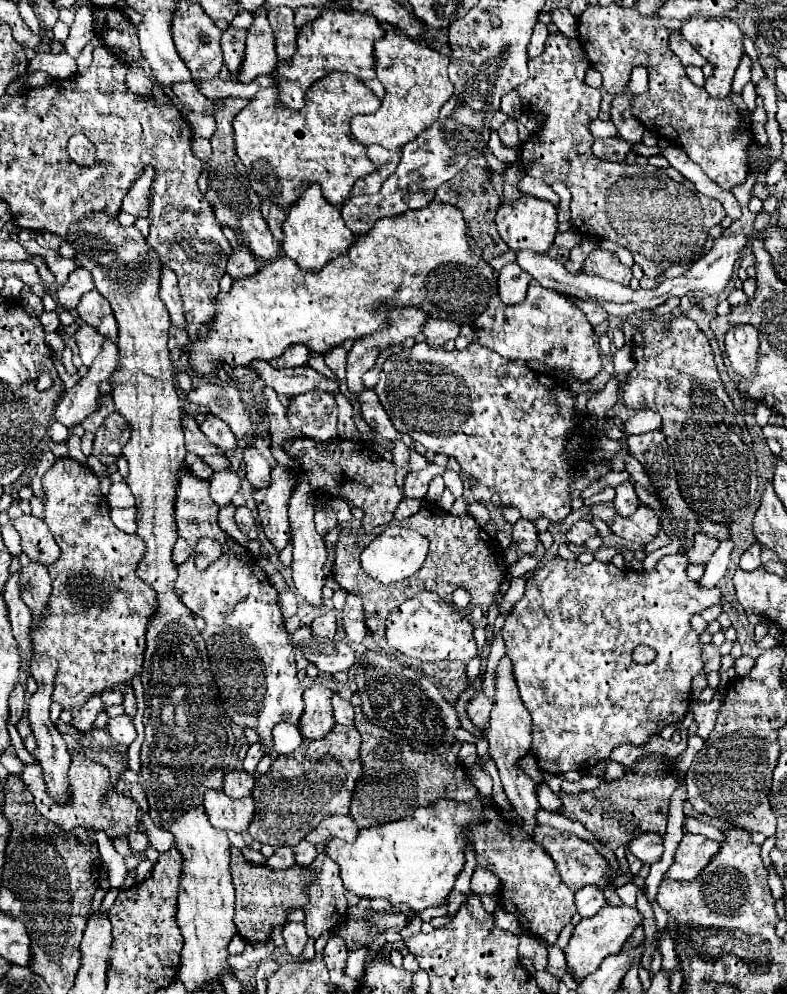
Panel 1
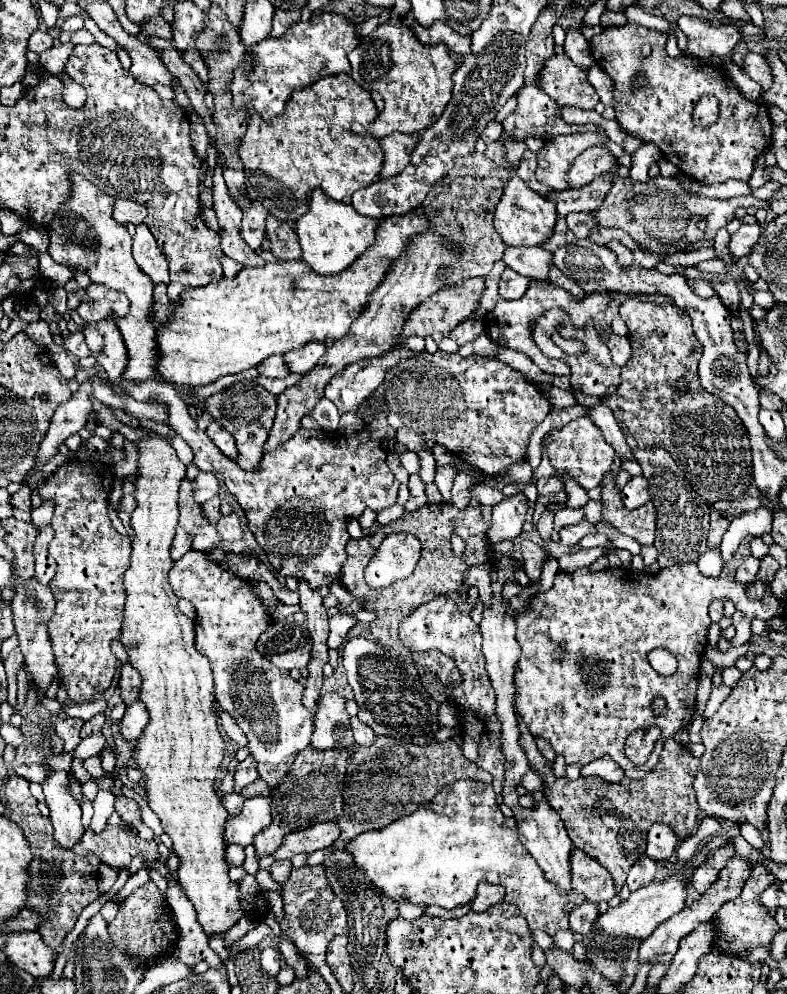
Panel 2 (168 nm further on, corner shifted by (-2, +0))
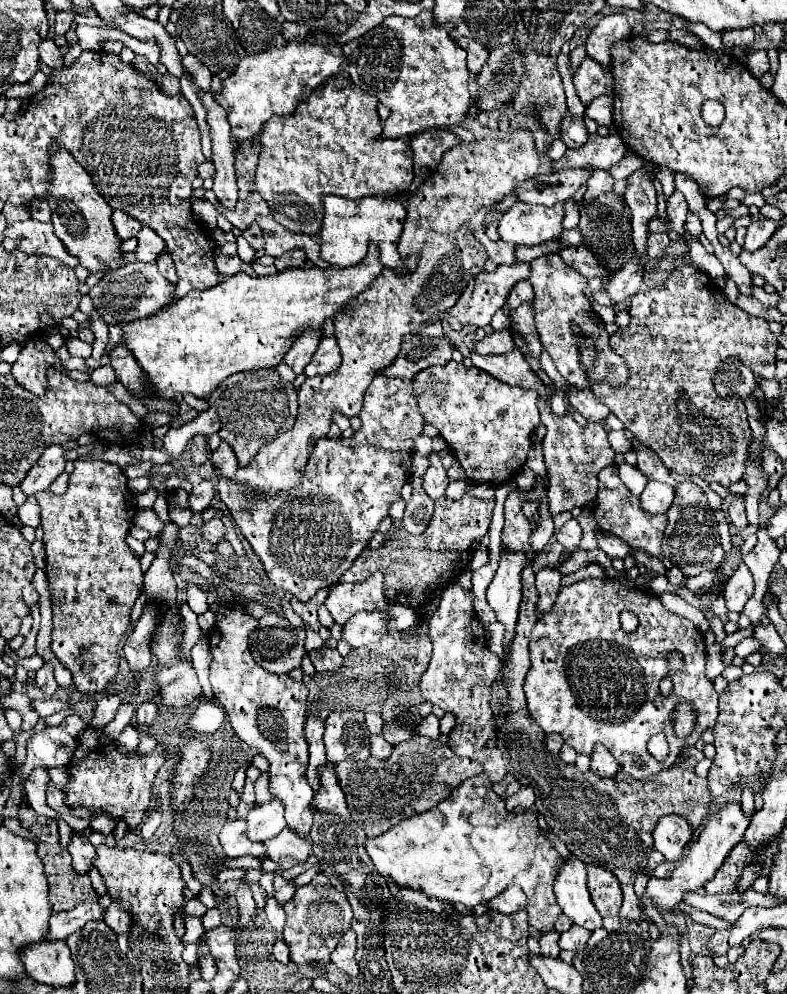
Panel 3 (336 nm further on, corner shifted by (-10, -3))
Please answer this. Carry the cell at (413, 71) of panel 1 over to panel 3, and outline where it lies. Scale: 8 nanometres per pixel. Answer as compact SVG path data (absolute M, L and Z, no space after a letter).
M424 11L416 19L388 17L362 35L358 47L348 57L348 75L356 87L392 109L382 131L386 139L408 137L432 127L458 125L466 119L472 105L466 51L450 39L444 25L434 23L432 11Z

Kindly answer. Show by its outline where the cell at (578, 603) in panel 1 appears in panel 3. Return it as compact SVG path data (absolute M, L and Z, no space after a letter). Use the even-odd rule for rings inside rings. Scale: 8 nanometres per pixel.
M586 579L572 587L562 587L552 611L548 615L542 615L536 627L532 629L530 661L532 667L524 681L524 693L528 701L528 711L532 719L536 719L536 723L544 729L544 733L562 735L564 743L568 743L582 755L592 755L592 747L596 743L602 743L620 763L622 771L628 771L628 775L636 779L648 779L648 775L656 775L662 769L672 767L680 751L684 747L694 747L702 733L706 729L712 729L716 723L718 693L714 691L712 681L704 673L706 645L698 627L692 621L670 613L648 591L628 591L616 579ZM624 609L636 613L636 617L640 619L640 625L634 633L624 633L620 627L620 613ZM672 651L678 651L682 655L684 669L676 671L668 667L666 657ZM664 675L670 675L674 681L670 695L662 695L658 689L658 683ZM686 699L692 701L698 709L698 723L692 735L680 741L674 735L670 713L674 711L678 701ZM656 733L664 733L670 745L670 757L666 757L660 763L646 749L648 739Z

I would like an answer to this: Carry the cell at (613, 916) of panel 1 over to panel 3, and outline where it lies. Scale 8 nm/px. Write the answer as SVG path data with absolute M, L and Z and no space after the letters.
M728 801L720 811L716 811L706 825L702 827L696 843L690 843L684 857L678 861L676 869L672 871L672 877L668 879L658 879L652 877L646 885L646 893L652 899L652 903L658 909L666 909L666 911L676 911L678 903L682 903L684 893L692 893L698 891L706 881L710 881L714 877L714 873L718 871L718 867L724 863L726 855L732 851L734 845L738 845L744 839L744 831L748 829L752 815L742 813L742 805L740 801Z

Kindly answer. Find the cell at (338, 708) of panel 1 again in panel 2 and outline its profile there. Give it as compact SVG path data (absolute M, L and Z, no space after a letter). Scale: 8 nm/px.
M356 716L350 718L350 728L352 728L352 732L354 732L354 740L356 740L356 744L360 744L360 746L364 746L364 744L372 744L372 740L374 740L374 732L372 732L372 728L366 726L366 724L362 724Z

